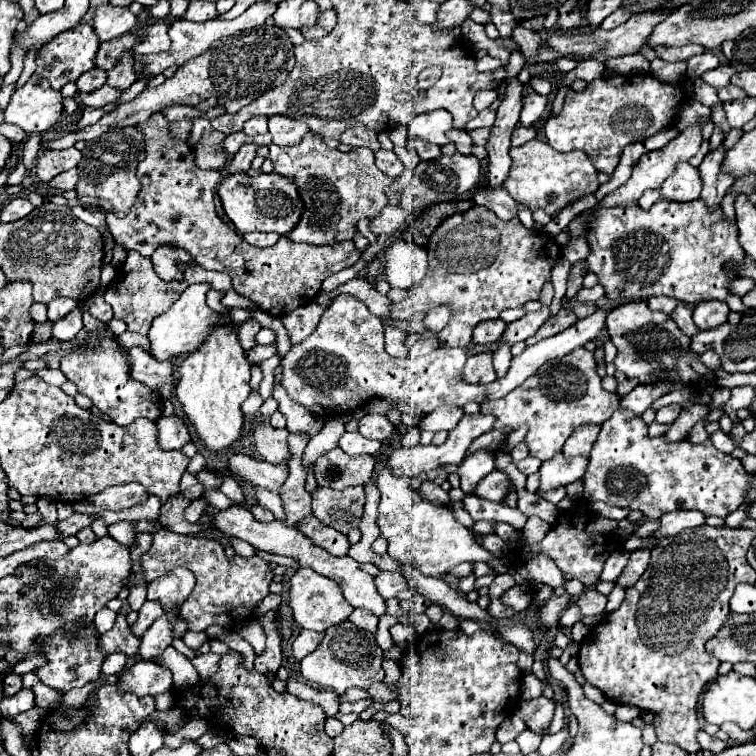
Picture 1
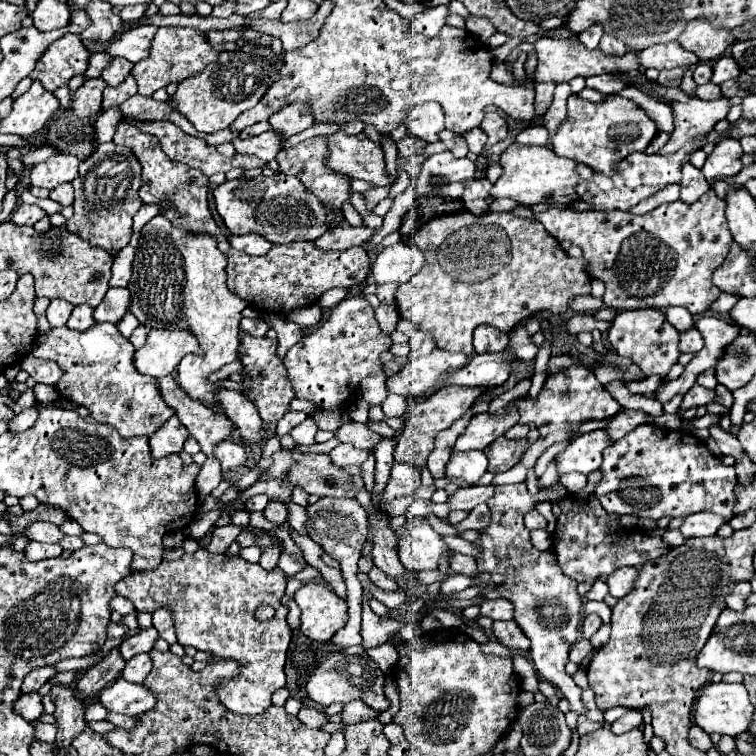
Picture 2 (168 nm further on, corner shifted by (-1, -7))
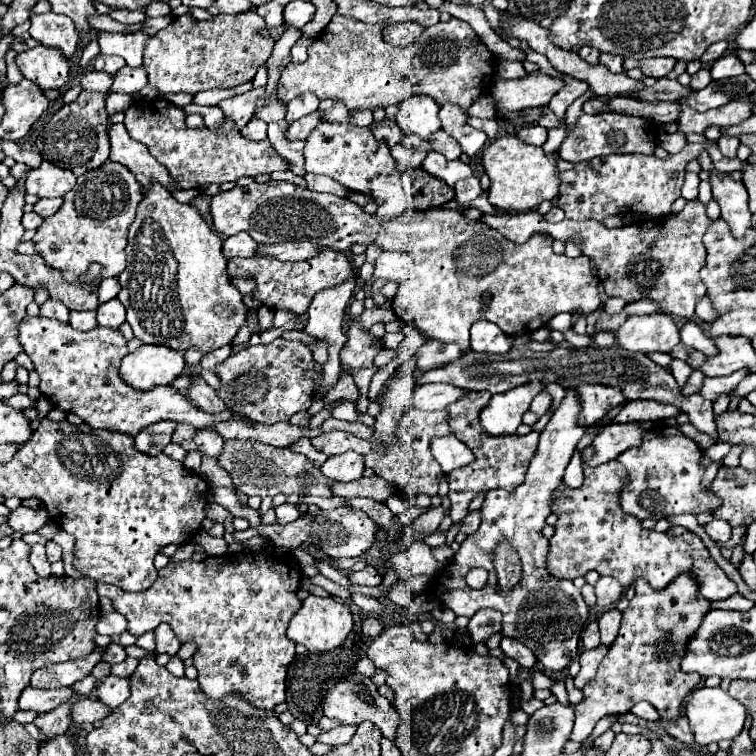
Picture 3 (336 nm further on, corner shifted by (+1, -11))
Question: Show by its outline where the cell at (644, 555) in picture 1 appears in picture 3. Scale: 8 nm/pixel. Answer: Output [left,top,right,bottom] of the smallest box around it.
[594,577,624,611]

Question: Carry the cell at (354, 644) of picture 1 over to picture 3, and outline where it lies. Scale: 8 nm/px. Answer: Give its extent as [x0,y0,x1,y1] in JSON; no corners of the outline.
[324,677,398,739]

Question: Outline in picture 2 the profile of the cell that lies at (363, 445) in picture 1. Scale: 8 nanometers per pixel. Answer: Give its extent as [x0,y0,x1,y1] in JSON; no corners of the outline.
[330,443,370,467]

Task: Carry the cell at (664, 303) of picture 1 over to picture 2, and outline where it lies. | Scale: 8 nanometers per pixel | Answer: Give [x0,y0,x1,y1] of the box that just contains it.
[664,307,694,331]

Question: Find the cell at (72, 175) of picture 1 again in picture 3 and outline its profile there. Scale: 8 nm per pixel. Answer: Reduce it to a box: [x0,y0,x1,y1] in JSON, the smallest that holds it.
[34,197,62,217]

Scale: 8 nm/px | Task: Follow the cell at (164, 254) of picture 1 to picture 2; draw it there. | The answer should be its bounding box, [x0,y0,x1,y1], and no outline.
[128,215,248,407]

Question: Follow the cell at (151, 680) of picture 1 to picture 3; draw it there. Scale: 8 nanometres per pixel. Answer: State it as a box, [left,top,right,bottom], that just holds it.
[70,699,110,723]

